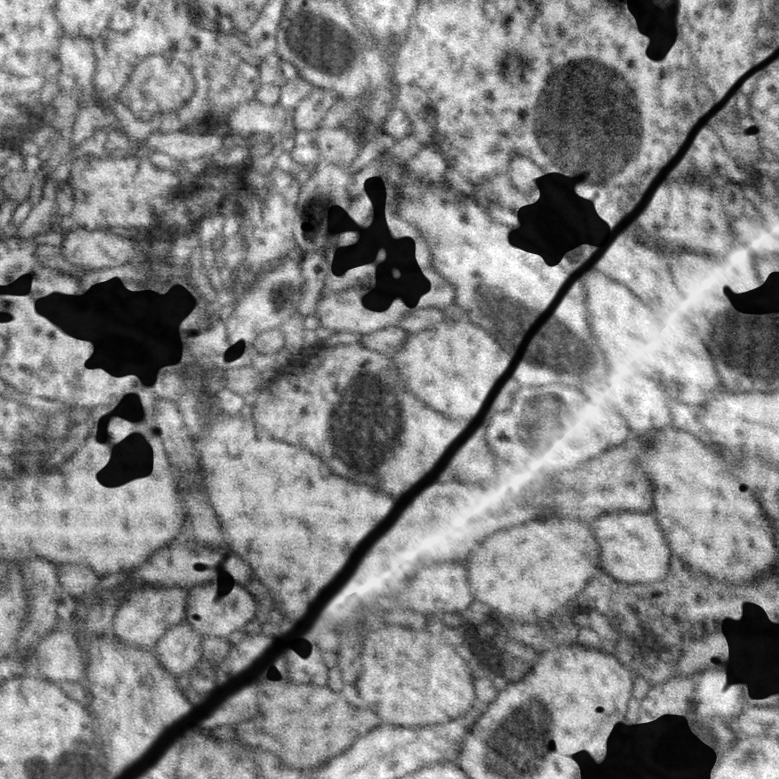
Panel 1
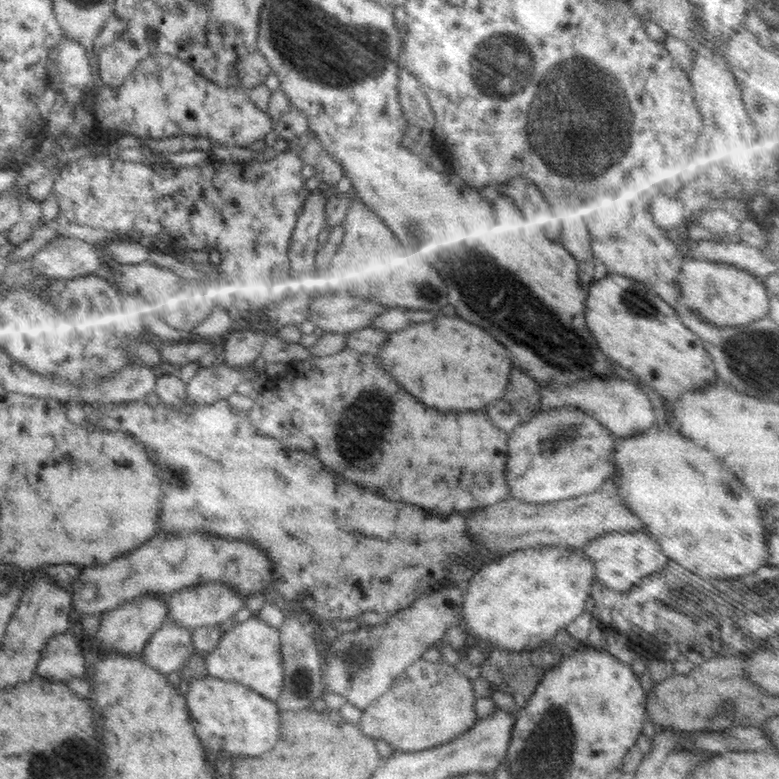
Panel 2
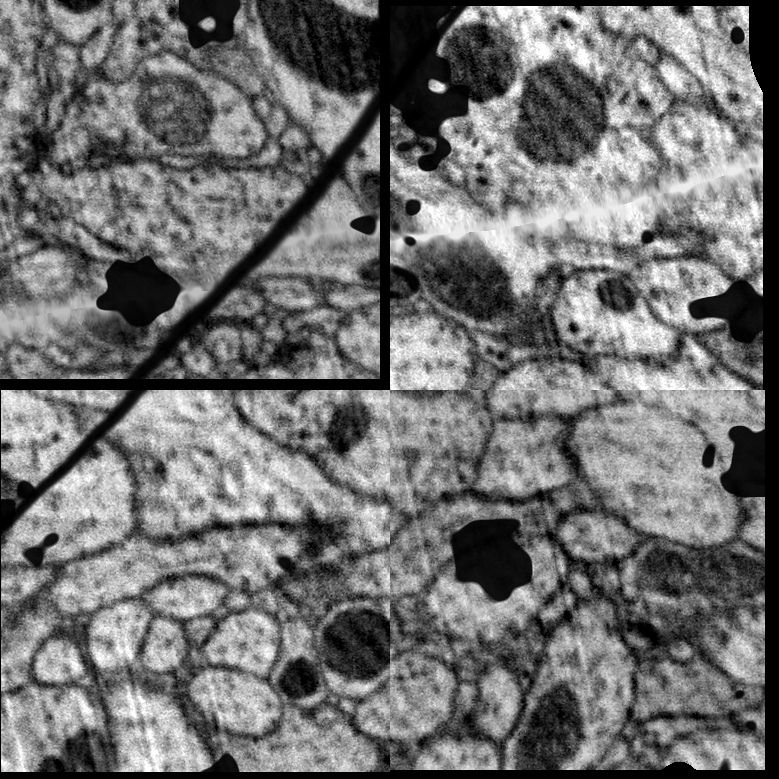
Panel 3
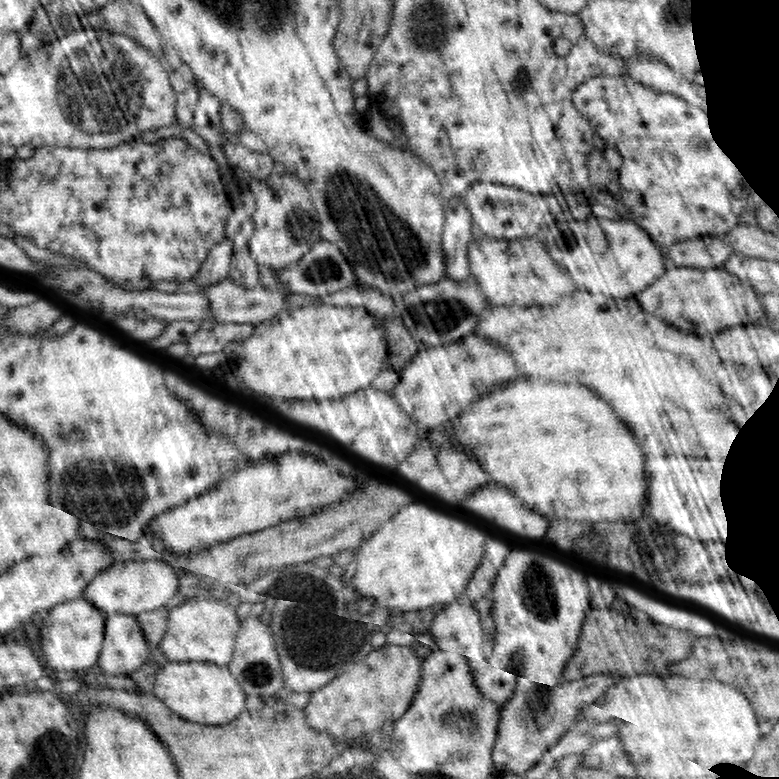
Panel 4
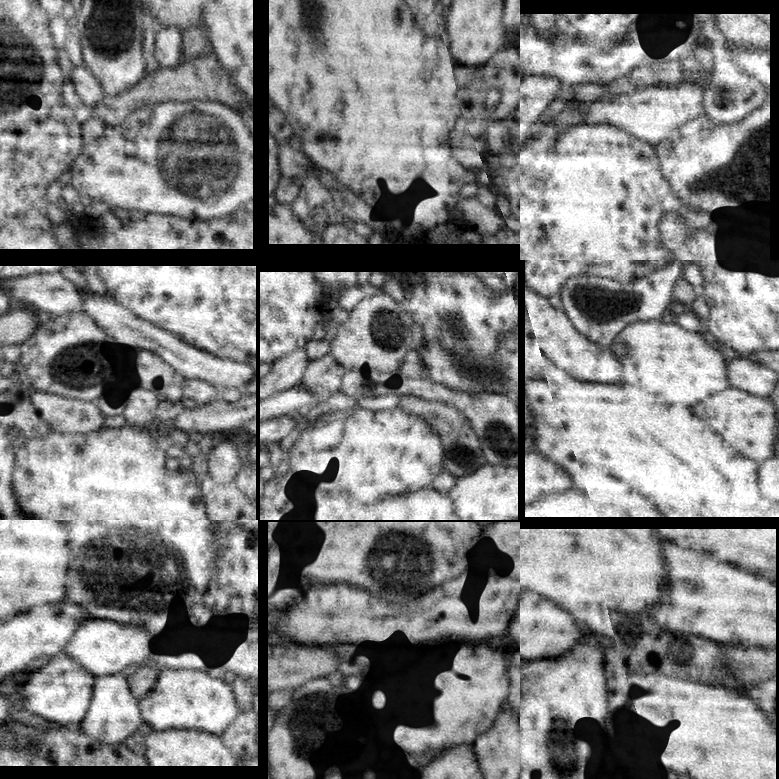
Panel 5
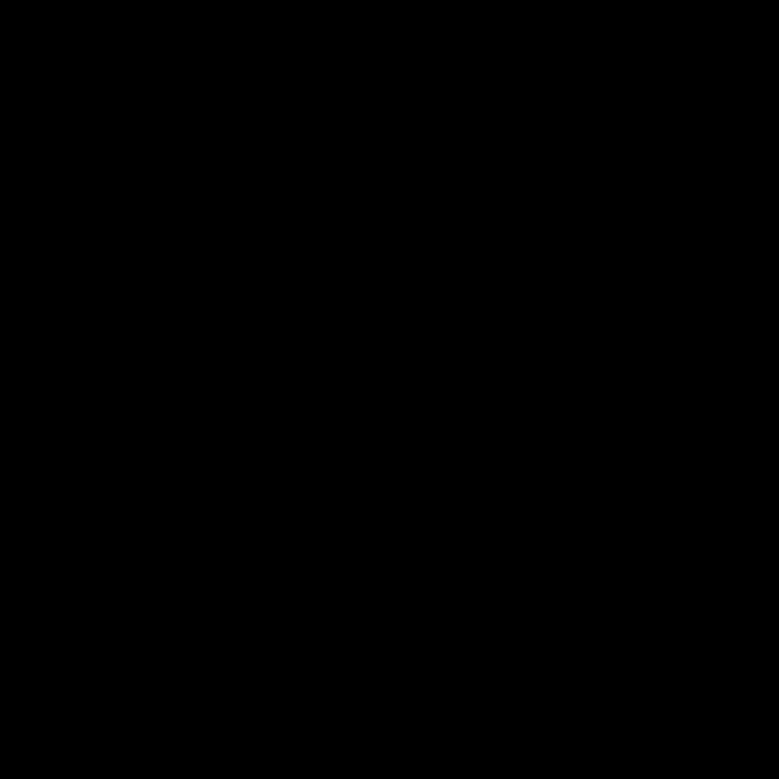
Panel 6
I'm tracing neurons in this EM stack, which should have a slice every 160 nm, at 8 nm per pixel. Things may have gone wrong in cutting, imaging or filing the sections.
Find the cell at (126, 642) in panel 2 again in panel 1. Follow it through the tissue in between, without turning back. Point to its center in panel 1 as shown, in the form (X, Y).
(147, 613)

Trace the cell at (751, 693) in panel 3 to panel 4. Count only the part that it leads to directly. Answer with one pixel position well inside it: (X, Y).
(609, 642)

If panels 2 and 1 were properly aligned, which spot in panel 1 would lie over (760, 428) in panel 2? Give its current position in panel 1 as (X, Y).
(750, 419)

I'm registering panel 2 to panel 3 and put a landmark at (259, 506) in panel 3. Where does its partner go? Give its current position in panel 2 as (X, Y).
(261, 531)

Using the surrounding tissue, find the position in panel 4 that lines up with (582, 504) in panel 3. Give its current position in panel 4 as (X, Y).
(509, 488)

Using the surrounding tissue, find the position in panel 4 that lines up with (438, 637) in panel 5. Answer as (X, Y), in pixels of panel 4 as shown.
(397, 509)

